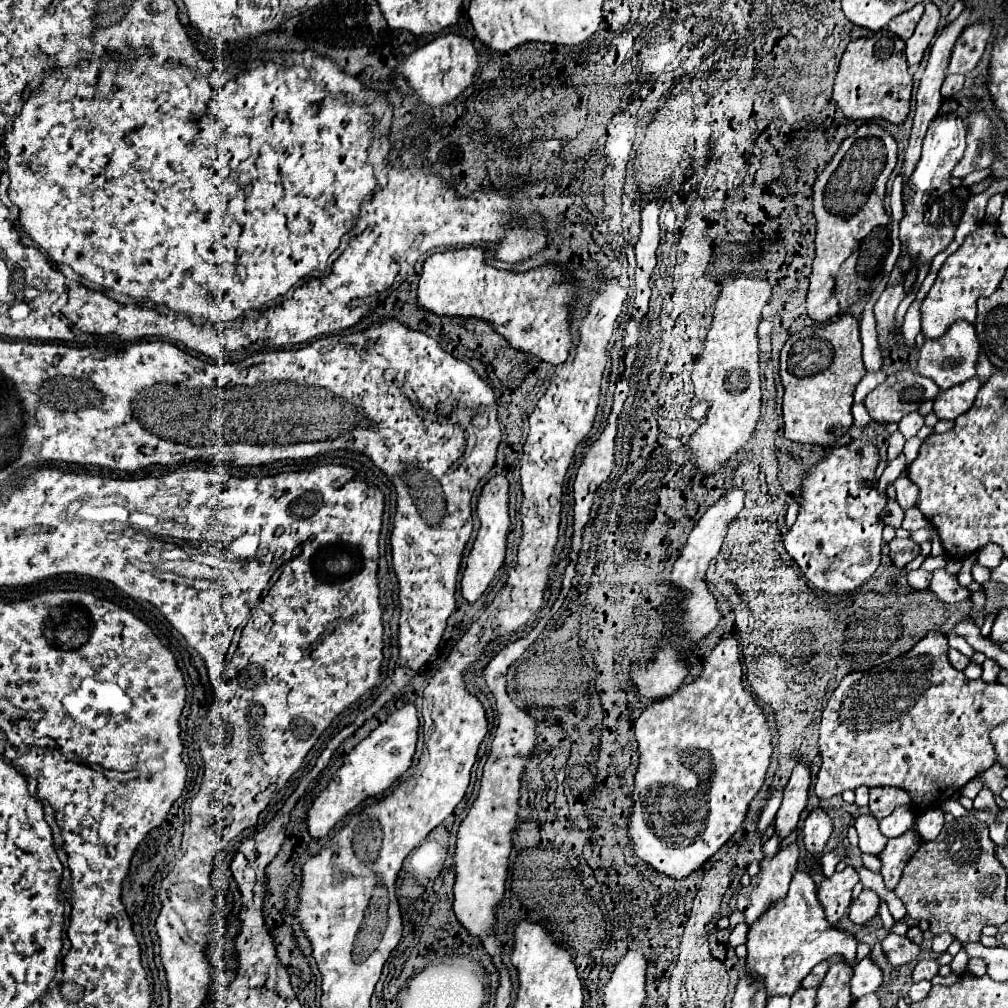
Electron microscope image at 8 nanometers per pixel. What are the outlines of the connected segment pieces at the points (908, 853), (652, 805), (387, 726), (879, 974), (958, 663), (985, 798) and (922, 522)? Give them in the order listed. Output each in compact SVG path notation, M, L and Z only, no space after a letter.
M913 829L905 831L905 833L899 835L899 837L889 839L887 847L885 847L883 853L879 855L879 859L883 861L881 875L883 875L883 879L885 879L887 889L893 891L893 889L897 887L903 867L905 867L907 861L917 853L921 841L923 841L923 837L919 835L919 831L913 831Z
M723 639L707 657L703 673L691 685L683 685L671 697L649 705L635 721L635 739L639 743L639 767L635 773L633 809L629 815L629 833L635 855L673 879L687 877L698 870L729 837L741 827L747 807L761 789L769 759L773 753L767 715L741 685L741 661L737 641Z
M405 705L395 711L385 723L381 723L367 739L363 739L347 757L343 767L333 775L333 781L319 793L313 801L307 821L309 833L315 839L327 837L335 825L347 817L353 809L357 809L365 799L371 795L383 795L391 789L391 785L411 767L415 749L417 749L417 733L419 733L419 719L415 705Z
M865 957L863 961L859 961L853 969L853 979L851 979L851 997L859 999L861 995L873 993L883 981L883 971L881 967L871 959Z
M949 649L949 661L951 661L951 665L953 665L957 671L963 671L963 669L971 663L971 659L965 657L965 655L961 655L957 649Z
M981 791L973 801L973 809L985 811L985 813L989 813L993 817L999 817L999 813L1001 813L1001 807L995 803L995 797L993 797L991 791Z
M913 507L905 511L901 527L913 532L925 527L928 523L928 519L920 512L920 510Z

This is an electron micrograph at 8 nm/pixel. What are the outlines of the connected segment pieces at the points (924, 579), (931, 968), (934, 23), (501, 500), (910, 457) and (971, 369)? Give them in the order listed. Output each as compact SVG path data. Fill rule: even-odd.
M915 569L915 571L909 571L907 573L907 581L913 589L917 591L923 591L929 587L929 579L931 579L931 573L929 571L923 571L923 569Z
M931 959L931 961L919 961L919 963L915 965L915 969L913 969L911 979L913 979L913 981L933 979L933 975L937 975L937 971L939 971L939 963L937 963L935 959Z
M927 1L925 3L925 13L921 17L921 21L917 23L917 29L915 33L905 41L907 43L907 49L905 49L905 55L907 55L907 63L909 65L915 65L923 59L923 53L925 49L929 47L931 39L935 37L937 33L937 27L939 27L939 19L941 19L941 11L935 3Z
M495 475L481 491L479 503L477 503L477 515L481 519L481 527L477 533L477 539L473 543L473 549L467 557L467 567L463 571L461 579L461 595L469 601L475 603L483 591L489 587L493 581L495 573L501 569L505 563L505 549L507 549L507 535L509 535L509 481L505 475Z
M917 436L912 437L911 439L906 441L903 448L903 453L906 456L907 465L912 463L916 459L921 444L922 441Z
M957 321L957 323L953 323L953 327L949 327L949 331L941 339L925 341L925 345L921 347L921 353L919 353L917 371L923 377L933 379L939 385L939 389L951 389L951 387L955 387L955 385L959 385L959 383L977 375L979 353L981 353L981 345L979 345L975 327L967 321ZM945 361L953 361L953 365L943 367Z

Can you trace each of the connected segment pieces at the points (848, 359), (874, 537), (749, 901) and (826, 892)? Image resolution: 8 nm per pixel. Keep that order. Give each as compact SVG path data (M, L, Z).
M845 313L831 323L805 327L789 337L781 349L781 381L783 381L783 423L785 437L797 443L831 447L853 425L853 393L865 375L861 357L859 321Z
M851 441L849 445L831 449L803 479L801 509L783 543L803 575L825 593L843 595L855 591L879 567L881 533L885 527L879 513L887 499L877 493L877 463L879 453L875 445Z
M773 835L773 837L767 839L765 845L763 845L763 855L765 855L765 859L761 861L761 871L759 871L759 875L753 877L751 883L749 883L747 887L743 887L743 889L739 891L739 895L737 895L737 909L745 915L747 925L755 923L755 921L763 915L763 911L769 909L769 905L777 903L777 899L783 899L783 897L787 895L787 891L789 891L789 883L791 883L791 879L793 879L793 871L797 871L797 865L799 865L799 847L793 843L793 845L785 847L785 849L781 849L779 853L777 853L777 851L779 851L779 839Z
M847 865L843 871L835 873L831 879L825 879L819 887L819 903L825 907L829 923L837 923L851 905L851 889L859 883L859 873L853 865Z

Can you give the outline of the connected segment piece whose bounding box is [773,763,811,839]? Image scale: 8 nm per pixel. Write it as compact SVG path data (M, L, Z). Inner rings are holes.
M799 763L795 769L793 769L793 775L783 791L783 803L775 815L775 833L779 835L779 839L785 839L795 827L797 827L797 821L799 821L799 815L801 811L805 809L805 803L807 803L807 795L809 795L809 767Z

